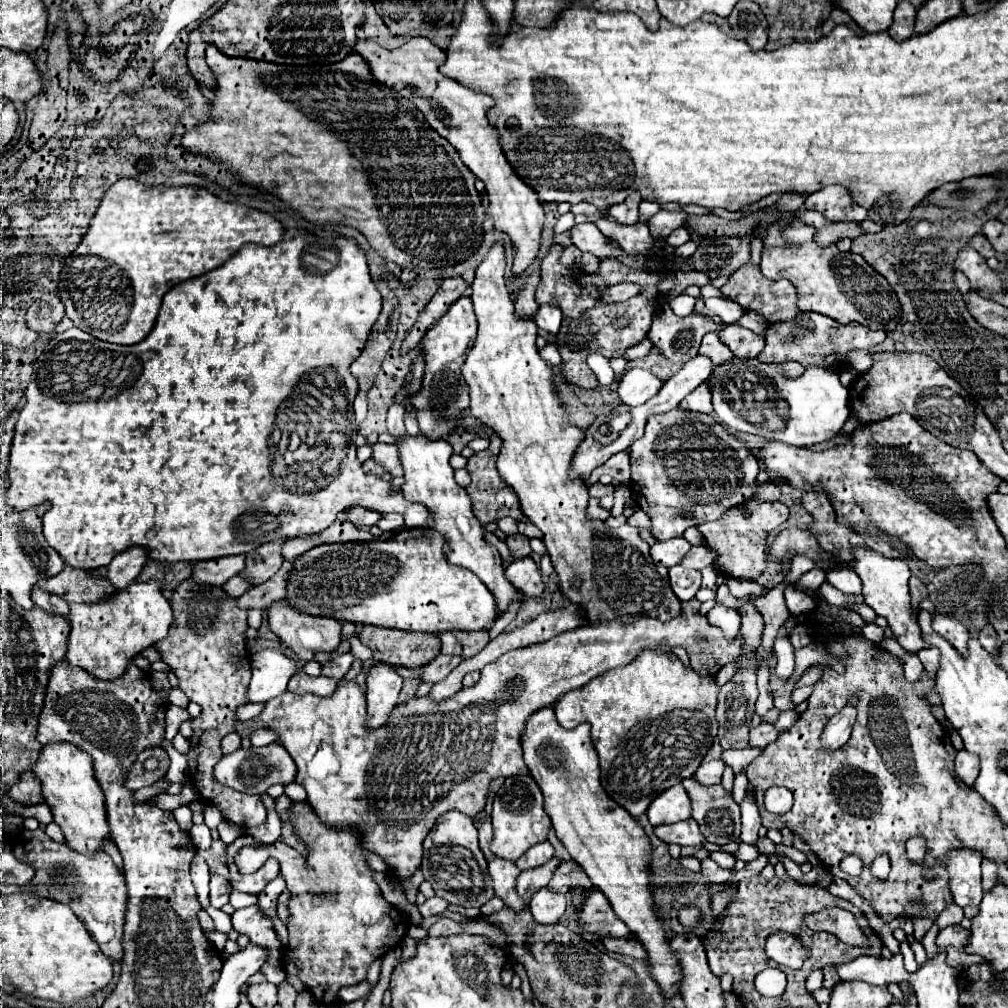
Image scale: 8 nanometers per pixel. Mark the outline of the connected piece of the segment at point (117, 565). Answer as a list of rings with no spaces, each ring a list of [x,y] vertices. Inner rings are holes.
[[[131,548],[131,550],[117,554],[107,568],[93,570],[93,576],[107,578],[117,590],[125,590],[135,580],[135,576],[141,572],[145,560],[147,560],[145,548]]]

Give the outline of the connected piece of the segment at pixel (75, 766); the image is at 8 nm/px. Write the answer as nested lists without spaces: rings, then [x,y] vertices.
[[[69,744],[45,746],[39,762],[33,766],[33,772],[41,780],[45,802],[49,804],[55,822],[61,826],[65,834],[65,842],[85,856],[103,850],[103,842],[111,840],[111,834],[109,822],[105,820],[103,790],[95,780],[93,762],[89,754],[83,754],[83,750]]]

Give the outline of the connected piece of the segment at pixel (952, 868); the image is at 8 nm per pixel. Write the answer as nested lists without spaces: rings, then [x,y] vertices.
[[[955,850],[949,854],[945,868],[949,870],[949,886],[955,898],[955,904],[965,906],[979,906],[983,898],[981,888],[981,854],[975,850]]]

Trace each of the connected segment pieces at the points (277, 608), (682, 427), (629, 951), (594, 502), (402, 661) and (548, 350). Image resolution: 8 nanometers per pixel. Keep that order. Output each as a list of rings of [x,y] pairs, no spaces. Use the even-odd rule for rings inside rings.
[[[281,600],[275,602],[267,610],[267,614],[269,614],[269,628],[303,662],[315,660],[315,652],[329,652],[331,654],[341,644],[341,622],[333,622],[331,618],[309,618],[307,614],[297,614],[297,610],[289,610],[289,606],[281,606]]]
[[[673,408],[665,414],[653,414],[647,420],[645,436],[629,448],[631,456],[631,494],[633,500],[653,522],[653,538],[655,540],[671,540],[681,538],[689,526],[699,526],[703,522],[711,522],[721,518],[729,508],[745,506],[749,500],[779,500],[781,490],[775,482],[759,484],[757,472],[759,462],[751,452],[749,444],[731,436],[719,422],[715,422],[709,414],[689,412],[681,408]]]
[[[607,938],[603,940],[603,946],[609,950],[609,952],[615,952],[615,954],[625,954],[625,956],[633,956],[633,958],[645,958],[645,950],[641,946],[641,942],[635,942],[635,938]]]
[[[591,498],[591,500],[589,500],[589,508],[587,508],[587,514],[589,514],[589,518],[607,520],[611,512],[609,512],[609,510],[605,510],[605,508],[599,504],[599,500],[597,500],[597,498]]]
[[[361,626],[359,640],[373,650],[377,662],[389,666],[423,668],[441,652],[441,640],[435,634],[409,634],[401,630],[381,630],[379,626]]]
[[[549,340],[549,342],[545,344],[545,348],[539,350],[539,354],[541,354],[541,358],[543,358],[549,366],[559,366],[559,364],[561,364],[561,356],[559,356],[559,352],[555,350],[555,342],[553,342],[553,340]]]

